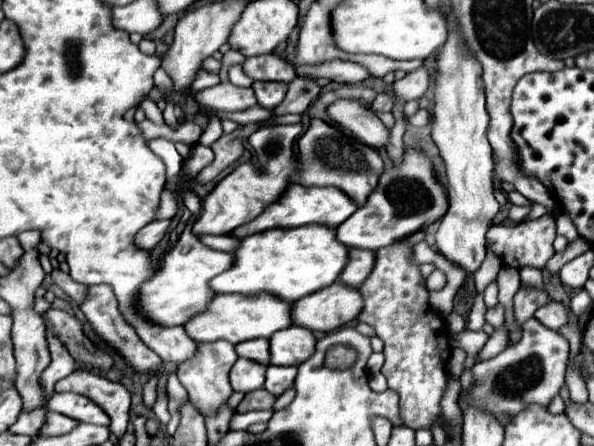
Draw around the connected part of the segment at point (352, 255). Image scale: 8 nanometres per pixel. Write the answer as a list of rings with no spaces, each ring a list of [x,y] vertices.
[[[350,249],[348,251],[348,267],[340,273],[340,281],[348,287],[360,287],[360,283],[368,277],[368,273],[374,267],[374,251],[360,251],[360,249]]]

